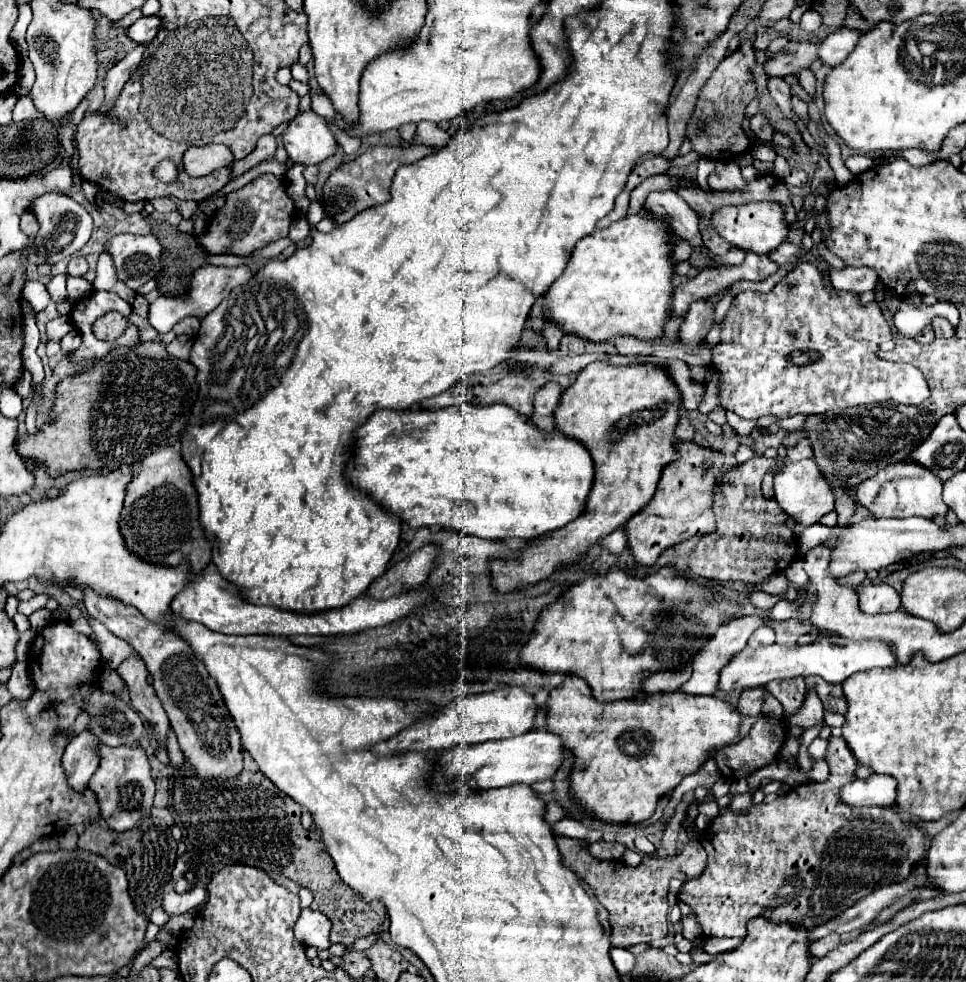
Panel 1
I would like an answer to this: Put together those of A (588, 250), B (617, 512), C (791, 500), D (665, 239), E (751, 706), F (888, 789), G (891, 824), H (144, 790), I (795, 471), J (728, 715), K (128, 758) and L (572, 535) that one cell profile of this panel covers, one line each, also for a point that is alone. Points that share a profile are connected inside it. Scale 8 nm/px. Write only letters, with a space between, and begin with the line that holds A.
A D
B L
C I
E
F
G
H K
J

